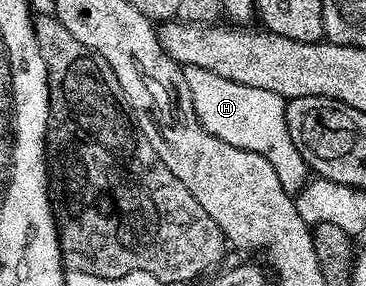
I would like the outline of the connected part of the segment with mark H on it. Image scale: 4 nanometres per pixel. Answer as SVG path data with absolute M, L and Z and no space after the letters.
M187 66L184 71L185 83L191 92L197 118L207 133L214 134L216 138L235 148L262 154L275 168L285 190L300 192L306 187L311 171L289 135L289 125L285 122L287 100L283 96L267 92L263 88L235 84L203 68Z

